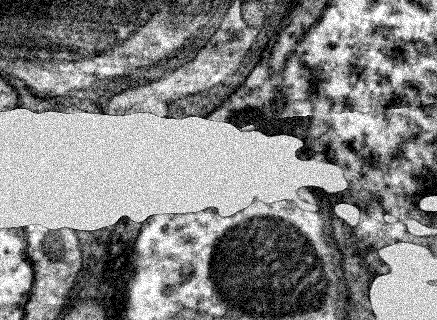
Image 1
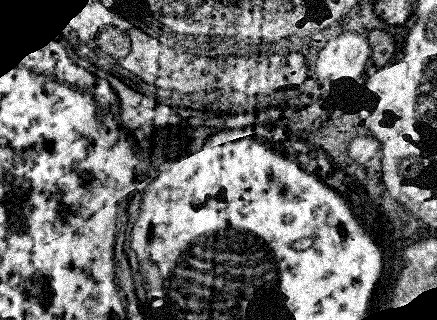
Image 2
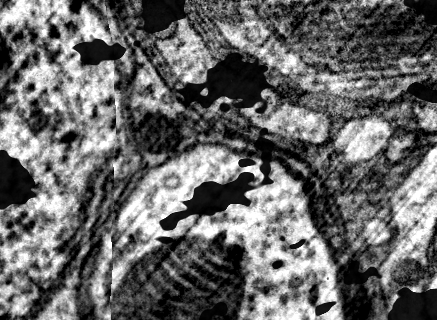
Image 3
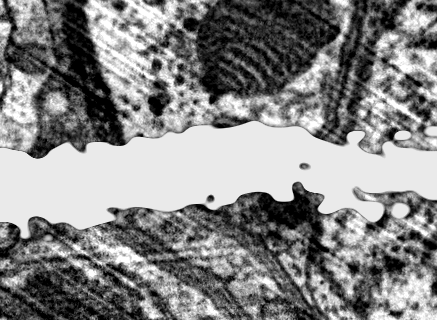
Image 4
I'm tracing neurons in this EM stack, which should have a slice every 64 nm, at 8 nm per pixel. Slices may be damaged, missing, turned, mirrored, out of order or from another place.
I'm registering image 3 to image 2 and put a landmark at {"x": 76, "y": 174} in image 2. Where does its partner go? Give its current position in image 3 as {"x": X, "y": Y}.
{"x": 65, "y": 93}

